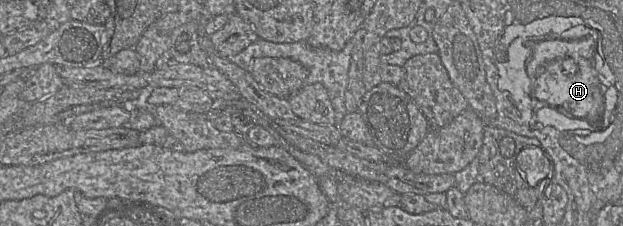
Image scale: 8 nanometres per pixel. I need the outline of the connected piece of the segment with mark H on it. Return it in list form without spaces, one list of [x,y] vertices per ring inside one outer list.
[[[590,34],[578,39],[549,38],[537,41],[527,62],[527,71],[532,73],[533,68],[540,67],[547,73],[536,78],[534,98],[573,118],[598,123],[604,112],[605,100],[604,86],[595,66],[598,53],[601,54],[599,42]]]

